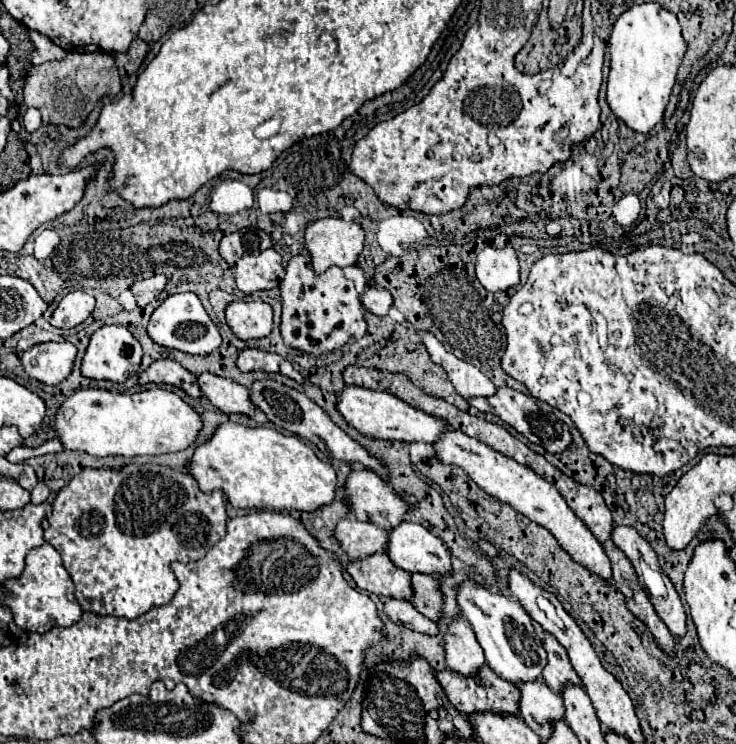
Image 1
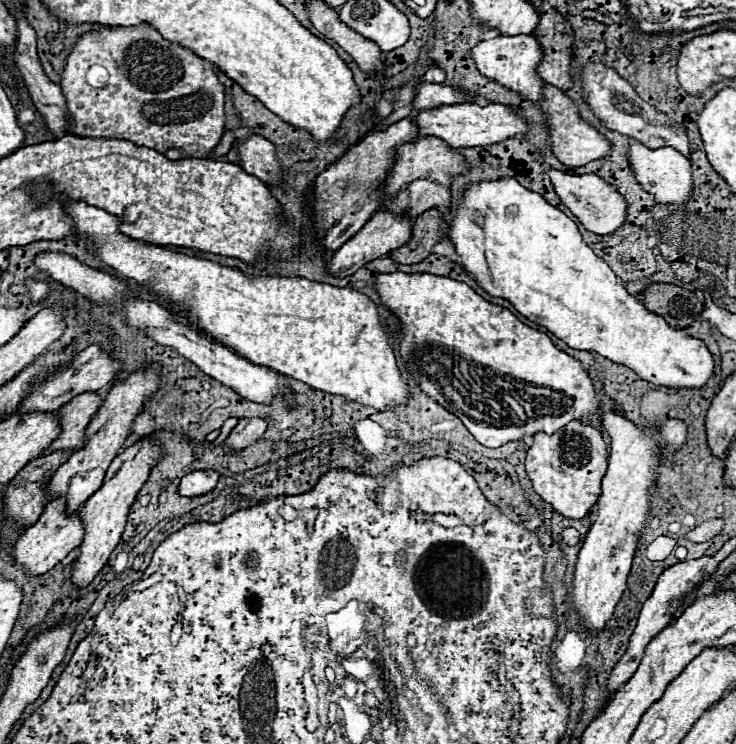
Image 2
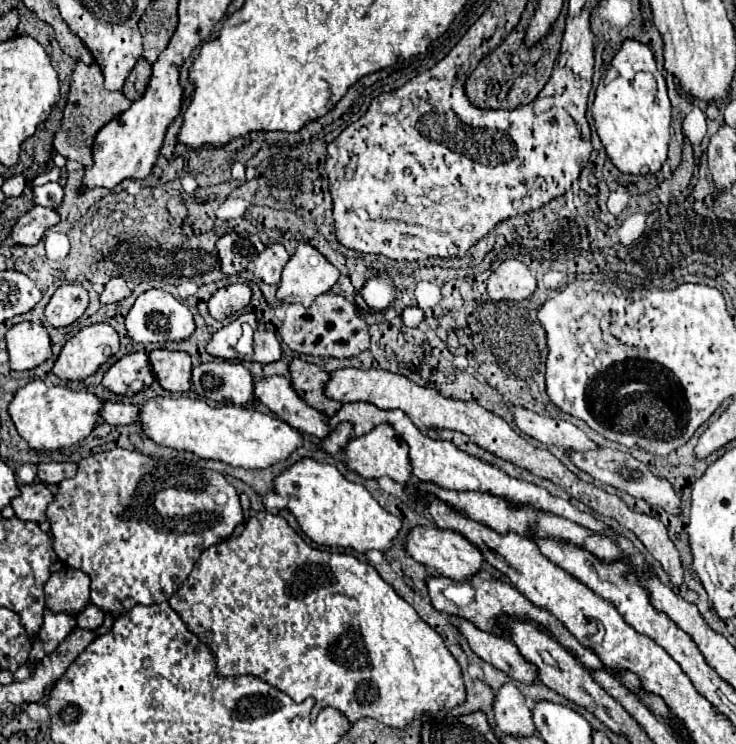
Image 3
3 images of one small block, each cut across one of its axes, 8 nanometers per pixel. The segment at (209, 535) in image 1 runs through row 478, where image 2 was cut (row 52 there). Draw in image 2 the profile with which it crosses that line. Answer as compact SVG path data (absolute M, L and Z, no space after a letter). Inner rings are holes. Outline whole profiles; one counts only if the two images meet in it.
M104 26L100 30L86 32L76 40L60 82L62 94L66 98L66 112L70 116L68 132L76 136L130 140L136 146L148 146L158 152L178 148L182 150L184 158L214 158L212 152L220 144L226 124L224 86L220 84L218 74L220 68L216 64L206 62L182 44L164 40L154 28ZM92 66L102 66L108 74L102 88L94 88L86 80L86 74Z

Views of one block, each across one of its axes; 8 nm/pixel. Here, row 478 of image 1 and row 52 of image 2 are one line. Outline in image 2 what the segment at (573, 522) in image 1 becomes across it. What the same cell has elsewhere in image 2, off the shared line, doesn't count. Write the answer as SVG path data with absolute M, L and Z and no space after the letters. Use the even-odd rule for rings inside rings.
M528 34L528 36L496 36L492 40L484 40L476 48L472 48L472 58L482 76L492 78L506 88L512 88L514 92L524 94L528 100L534 100L534 102L544 100L544 84L546 82L536 72L538 64L544 58L544 50L532 34Z

